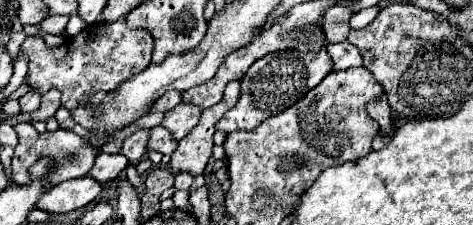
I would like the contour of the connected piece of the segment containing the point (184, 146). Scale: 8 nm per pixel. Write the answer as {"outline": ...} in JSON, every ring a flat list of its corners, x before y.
{"outline":[[232,80,232,84,228,84,224,90,222,100,212,108,202,110,200,122,196,124,196,128,192,128,192,132,178,142,176,152,172,152,170,168,174,172,190,172,194,176,204,172,214,148,214,142,212,142,212,136,216,132,214,126,236,104,238,94,240,94,240,82]]}

